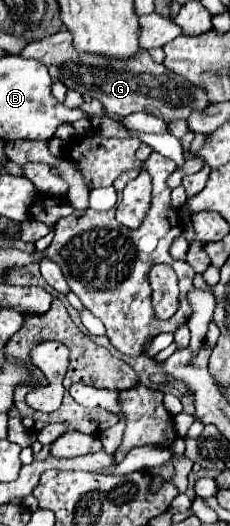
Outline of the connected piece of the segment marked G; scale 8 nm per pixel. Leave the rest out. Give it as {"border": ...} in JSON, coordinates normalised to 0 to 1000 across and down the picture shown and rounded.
{"border":[[[265,57],[257,65],[178,80],[117,84],[91,106],[187,118],[213,129],[222,148],[265,152],[291,167],[422,186],[491,228],[526,228],[535,221],[578,213],[665,217],[709,224],[717,232],[813,228],[830,213],[874,213],[917,198],[900,175],[874,163],[848,163],[796,144],[752,141],[752,133],[735,133],[717,122],[665,118],[665,110],[630,95],[596,106],[596,114],[500,114],[422,110],[422,103],[335,103],[335,95],[317,95],[309,87],[300,57]]]}

